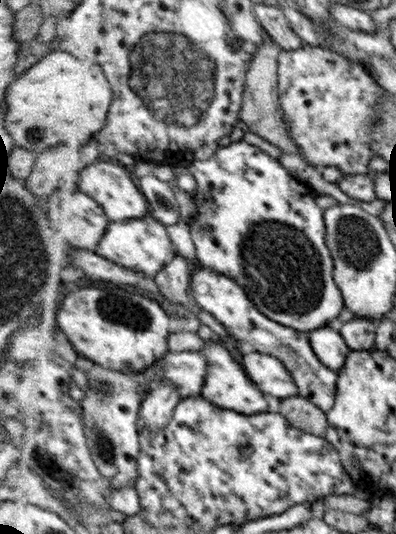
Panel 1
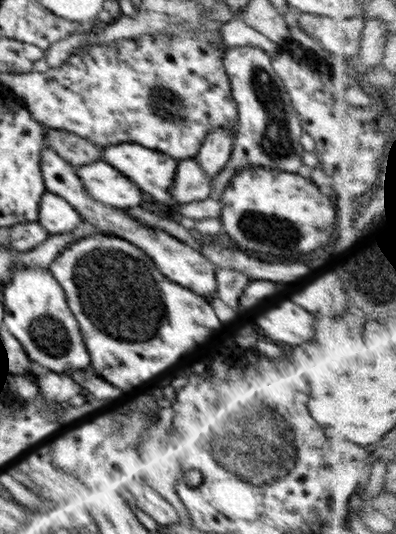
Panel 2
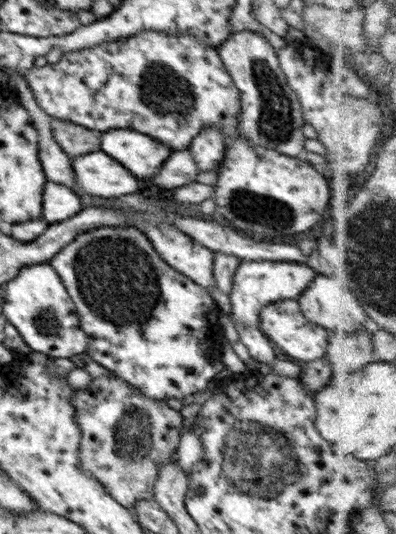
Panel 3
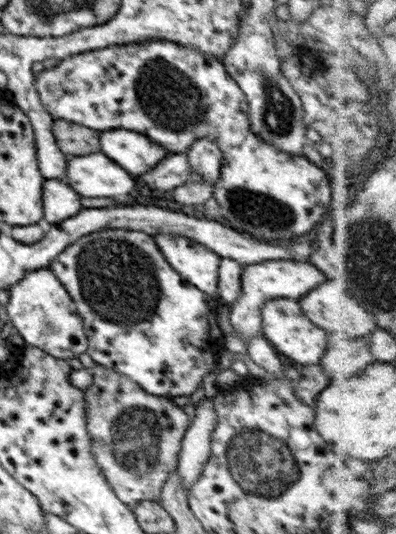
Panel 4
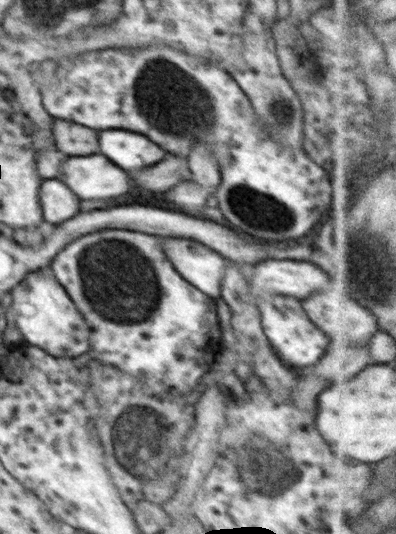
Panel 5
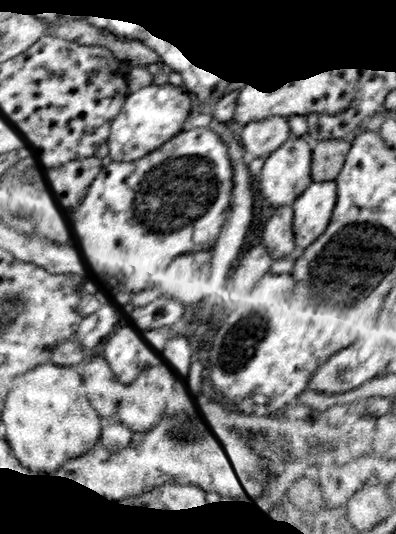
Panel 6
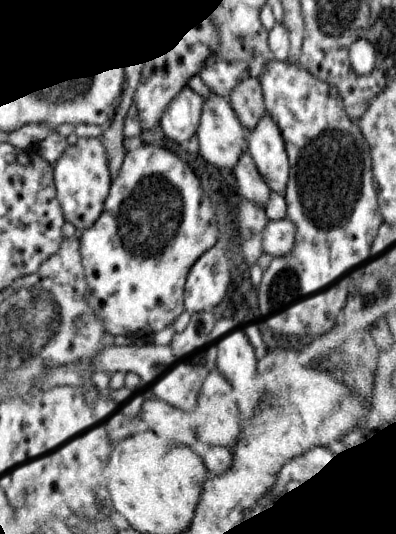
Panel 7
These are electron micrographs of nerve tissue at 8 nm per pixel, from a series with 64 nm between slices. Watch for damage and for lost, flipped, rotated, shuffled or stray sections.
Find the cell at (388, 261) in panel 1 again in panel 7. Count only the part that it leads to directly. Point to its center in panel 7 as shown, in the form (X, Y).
(82, 179)

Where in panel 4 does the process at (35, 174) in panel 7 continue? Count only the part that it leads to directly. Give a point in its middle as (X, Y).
(35, 422)

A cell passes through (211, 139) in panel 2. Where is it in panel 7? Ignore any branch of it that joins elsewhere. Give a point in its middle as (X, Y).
(279, 236)

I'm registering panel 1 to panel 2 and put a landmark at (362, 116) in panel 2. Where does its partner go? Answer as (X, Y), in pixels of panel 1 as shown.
(13, 404)

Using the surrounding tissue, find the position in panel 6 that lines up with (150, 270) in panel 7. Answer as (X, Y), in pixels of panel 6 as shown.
(142, 237)

